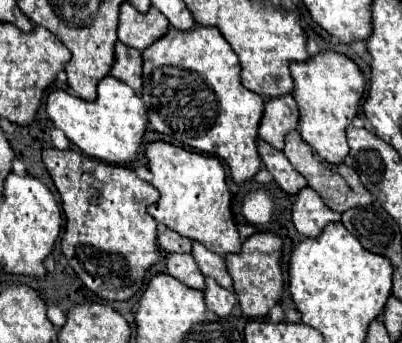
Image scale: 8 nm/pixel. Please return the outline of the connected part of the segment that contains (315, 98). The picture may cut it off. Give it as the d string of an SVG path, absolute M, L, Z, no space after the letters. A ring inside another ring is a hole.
M325 50L311 56L309 60L291 62L289 70L293 76L293 98L299 108L297 130L321 158L331 164L343 162L349 152L345 128L357 114L365 92L365 78L359 66L339 52Z

